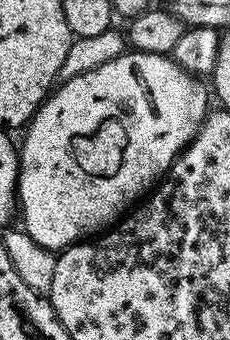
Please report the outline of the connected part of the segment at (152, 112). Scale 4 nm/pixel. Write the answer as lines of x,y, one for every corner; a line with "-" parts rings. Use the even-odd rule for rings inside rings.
132,49
126,50
126,52
126,55
117,55
114,59
109,59
106,63
101,63
98,67
83,72
82,75
71,76
65,84
62,82
46,98
36,115
27,124
27,130
24,132
24,134
26,133
25,144
20,144
19,147
19,170
17,173
19,219
25,222
24,234
30,235
35,242
46,247
48,251
60,253
65,248
70,247
72,243
88,240
90,237
104,232
110,225
116,224
162,178
163,173
168,171
173,160
197,136
202,121
211,110
211,104
209,104
210,88
206,84
205,88
201,84
204,82
198,76
192,75
190,71
185,71
172,57

